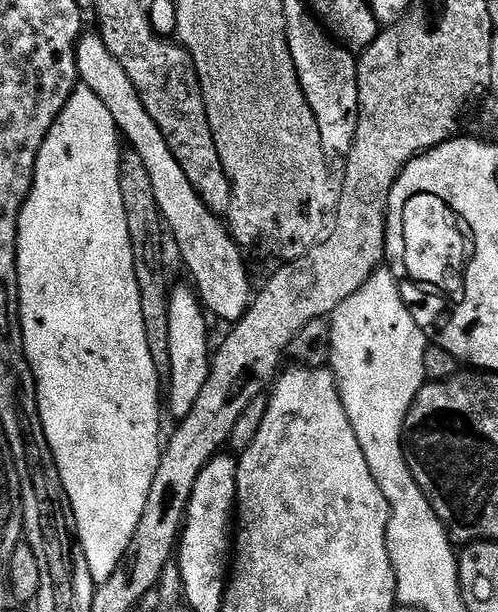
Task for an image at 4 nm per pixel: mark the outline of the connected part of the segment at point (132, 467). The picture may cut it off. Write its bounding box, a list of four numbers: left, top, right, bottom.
[17,85,163,584]

